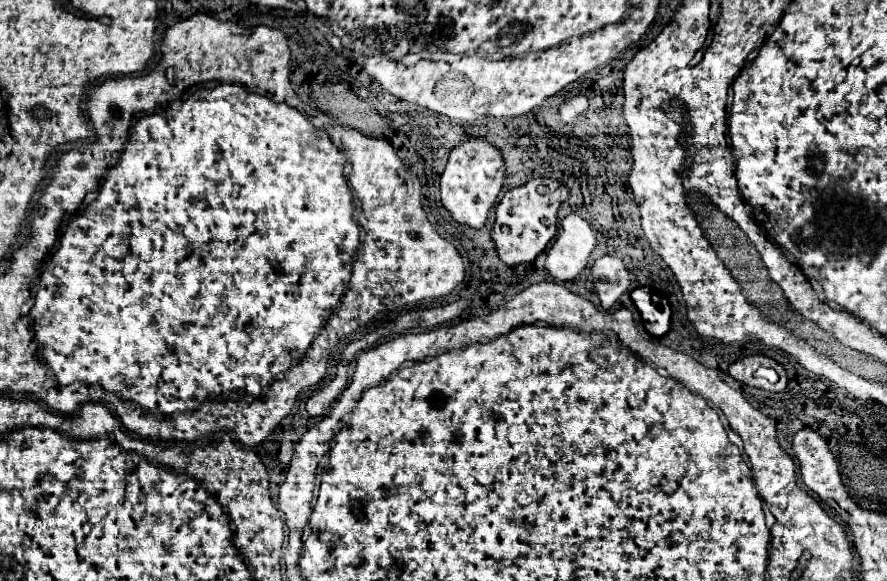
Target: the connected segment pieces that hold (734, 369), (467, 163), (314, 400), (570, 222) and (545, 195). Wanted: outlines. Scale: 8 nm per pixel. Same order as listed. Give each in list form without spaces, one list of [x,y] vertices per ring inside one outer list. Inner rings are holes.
[[[749,355],[749,357],[743,357],[743,359],[735,361],[729,367],[729,375],[733,379],[737,379],[739,383],[745,383],[745,385],[751,385],[751,387],[757,387],[757,389],[765,389],[765,391],[783,391],[787,387],[787,373],[785,373],[785,369],[779,363],[775,363],[773,359],[765,357],[765,355]],[[759,367],[773,367],[779,373],[779,381],[773,385],[767,379],[755,377],[755,371]]]
[[[469,139],[455,147],[449,155],[447,167],[441,175],[441,203],[451,213],[451,217],[471,229],[481,229],[487,221],[489,209],[503,187],[505,165],[501,153],[483,139]]]
[[[335,377],[329,385],[325,385],[325,387],[319,389],[319,391],[315,391],[315,393],[309,397],[309,401],[307,401],[307,411],[309,411],[309,415],[311,415],[311,417],[323,415],[323,413],[329,409],[329,405],[337,399],[337,395],[345,389],[345,383],[347,383],[347,377]]]
[[[569,213],[547,253],[547,273],[557,281],[573,281],[585,269],[593,247],[595,231],[591,225],[579,215]]]
[[[531,179],[523,187],[511,189],[503,195],[497,205],[497,217],[491,239],[495,243],[499,259],[507,267],[531,263],[547,247],[547,243],[557,231],[557,209],[567,199],[567,195],[567,187],[553,179]]]

